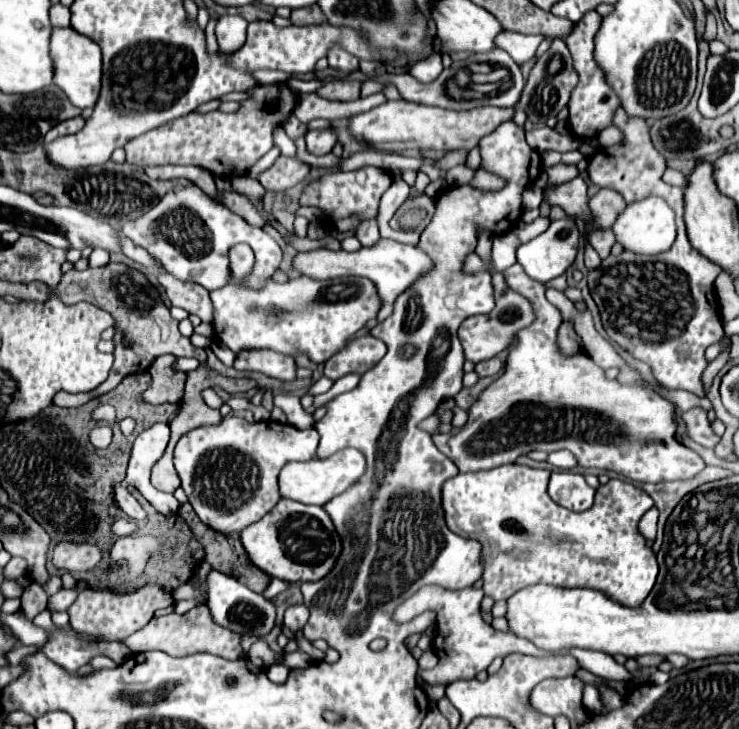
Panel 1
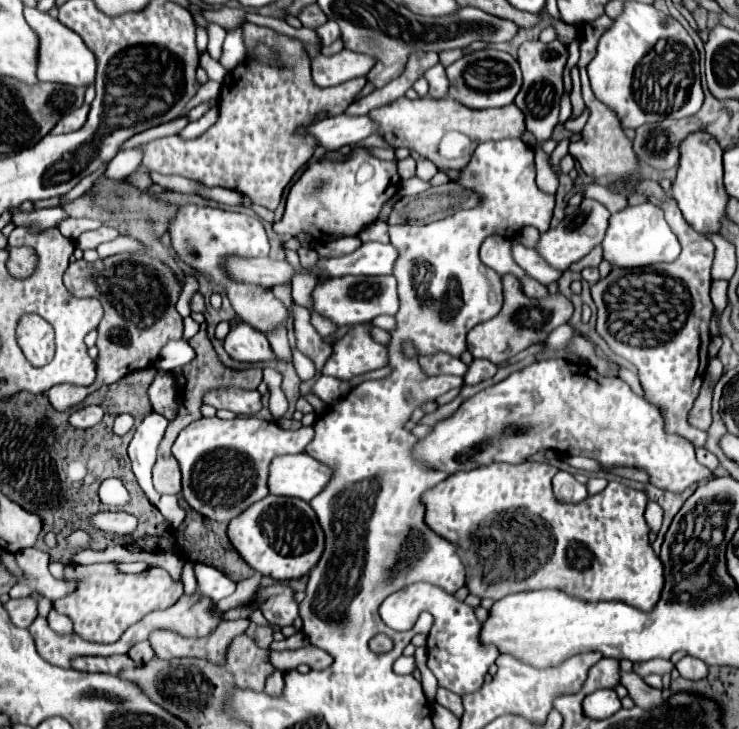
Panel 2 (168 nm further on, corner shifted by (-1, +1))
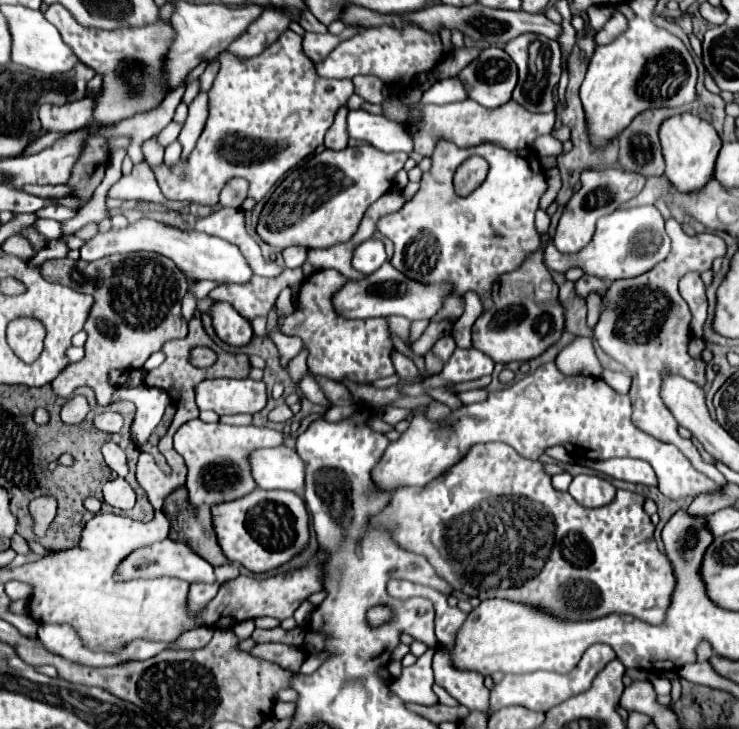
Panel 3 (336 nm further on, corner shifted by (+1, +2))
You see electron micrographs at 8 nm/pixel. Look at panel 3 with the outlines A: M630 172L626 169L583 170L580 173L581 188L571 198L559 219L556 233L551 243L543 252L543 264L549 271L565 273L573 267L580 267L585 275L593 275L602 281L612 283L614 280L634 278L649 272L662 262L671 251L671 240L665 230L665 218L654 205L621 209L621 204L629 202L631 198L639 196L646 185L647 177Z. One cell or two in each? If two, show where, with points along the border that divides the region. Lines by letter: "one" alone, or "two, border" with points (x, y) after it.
A: two, border (619, 208), (604, 215), (597, 221), (591, 239), (578, 253), (562, 253), (551, 243)

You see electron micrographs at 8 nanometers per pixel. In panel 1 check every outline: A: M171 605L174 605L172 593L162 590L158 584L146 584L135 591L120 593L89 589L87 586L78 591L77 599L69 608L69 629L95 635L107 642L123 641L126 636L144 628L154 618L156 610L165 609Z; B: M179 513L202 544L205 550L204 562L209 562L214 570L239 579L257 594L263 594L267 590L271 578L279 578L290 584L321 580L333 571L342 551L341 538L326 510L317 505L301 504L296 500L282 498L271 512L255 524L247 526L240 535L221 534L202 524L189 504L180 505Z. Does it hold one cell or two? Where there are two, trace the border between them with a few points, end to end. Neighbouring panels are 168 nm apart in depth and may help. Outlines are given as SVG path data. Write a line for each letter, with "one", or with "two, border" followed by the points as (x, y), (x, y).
A: one
B: two, border (240, 535), (240, 542), (249, 559), (272, 577)

